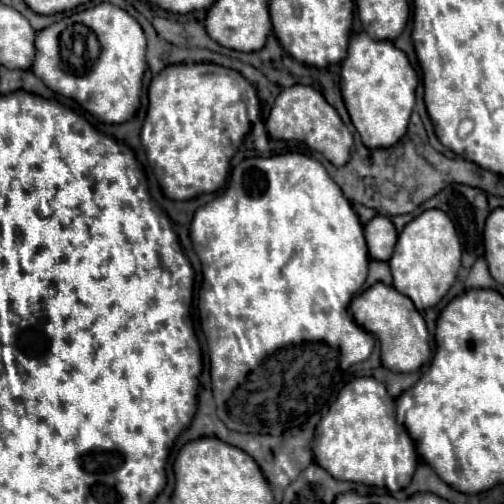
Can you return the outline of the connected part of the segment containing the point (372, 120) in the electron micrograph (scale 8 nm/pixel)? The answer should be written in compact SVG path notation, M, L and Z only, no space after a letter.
M367 32L351 38L347 58L341 64L341 94L351 122L367 148L391 148L405 136L415 106L417 84L417 72L405 52L395 48L393 42L379 42Z

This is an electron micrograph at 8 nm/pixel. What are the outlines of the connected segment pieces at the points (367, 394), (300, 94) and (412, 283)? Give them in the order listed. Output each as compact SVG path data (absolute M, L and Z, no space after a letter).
M355 378L341 388L331 410L315 430L313 456L337 480L387 488L389 492L409 486L418 464L409 434L395 422L395 402L375 378Z
M295 84L283 90L275 98L271 114L267 118L267 132L273 140L305 142L309 148L321 152L335 166L343 166L349 160L349 152L353 146L353 136L343 124L337 110L331 104L327 104L321 92L317 92L311 86L303 86L303 84Z
M425 210L421 216L411 220L399 234L389 266L393 274L393 288L411 298L419 312L435 306L453 286L461 266L461 244L447 214L441 210Z

